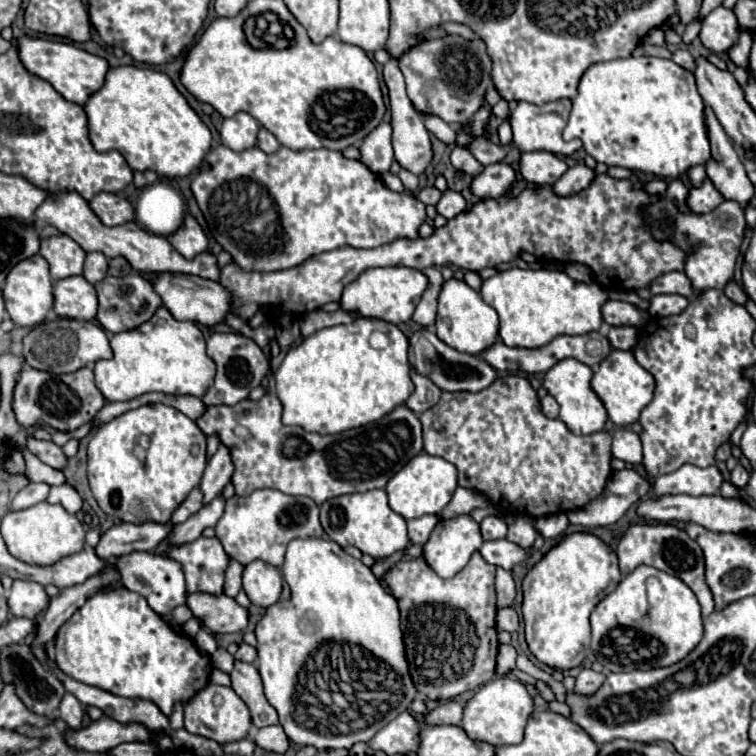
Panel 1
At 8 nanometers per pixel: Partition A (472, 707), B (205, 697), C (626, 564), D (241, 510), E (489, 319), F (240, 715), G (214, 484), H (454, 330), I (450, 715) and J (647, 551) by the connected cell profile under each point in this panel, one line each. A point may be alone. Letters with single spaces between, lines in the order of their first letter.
A
B F
C J
D
E H
G
I

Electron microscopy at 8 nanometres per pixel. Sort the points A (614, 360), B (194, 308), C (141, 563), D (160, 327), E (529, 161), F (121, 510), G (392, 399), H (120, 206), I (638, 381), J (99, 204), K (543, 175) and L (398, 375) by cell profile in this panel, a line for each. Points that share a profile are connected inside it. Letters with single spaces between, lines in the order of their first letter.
A I
B
C
D
E K
F
G L
H J

